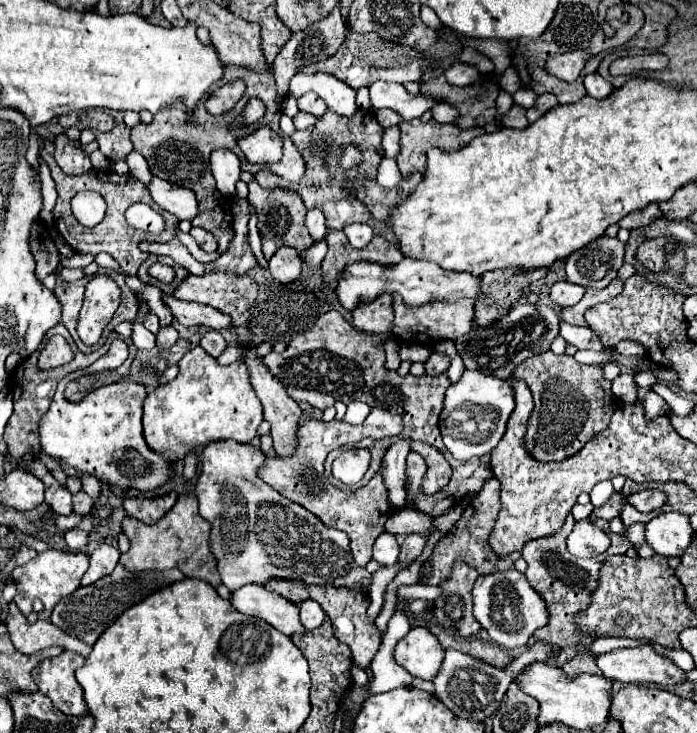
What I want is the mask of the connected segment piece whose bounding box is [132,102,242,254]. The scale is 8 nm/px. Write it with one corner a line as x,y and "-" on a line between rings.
204,102
198,104
194,118
186,116
182,106
170,106
170,110
160,110
150,124
138,124
132,128
132,144
150,166
150,172
158,178
164,178
176,186
190,188
198,198
198,216
192,220
192,226
200,226
214,234
218,240
218,254
228,250
228,244
234,238
232,228
232,200
218,194
214,186
214,178
210,174
210,152
216,148
230,148
236,154
242,154
238,148
238,140
228,130
228,116
220,118
222,122
214,124
214,116
204,110

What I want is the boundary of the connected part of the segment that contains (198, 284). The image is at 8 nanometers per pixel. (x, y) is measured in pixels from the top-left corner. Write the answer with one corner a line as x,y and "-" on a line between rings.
214,272
206,276
188,276
182,280
182,284
176,288
174,298
186,300
186,302
198,302
198,304
210,304
226,314
232,316
232,330
238,334
240,342
248,342
248,330
246,330
246,318
248,318
248,308
254,304
258,286
248,278
248,276
232,276
224,272

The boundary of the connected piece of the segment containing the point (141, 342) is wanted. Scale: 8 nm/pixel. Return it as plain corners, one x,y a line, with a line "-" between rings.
135,293
138,301
140,302
140,310
136,315
136,324
133,327
133,332
131,335
131,340
134,346
138,349
152,349
156,346
155,335
150,331
146,330
144,326
142,326
142,318
144,318
144,314
146,312
150,312
150,308
144,300
142,300
142,296
140,294

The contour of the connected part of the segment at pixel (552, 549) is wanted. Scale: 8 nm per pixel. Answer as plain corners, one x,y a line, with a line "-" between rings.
570,514
566,518
566,526
562,526
562,532
556,532
552,536
546,538
538,538
538,540
530,540
524,544
522,548
522,558
528,562
528,570
526,570
526,578
530,582
530,586
544,598
546,602
546,610
548,610
548,624
542,630
534,632
534,638
544,640
552,646
558,648
566,648
572,644
590,644
596,636
586,636
586,634
578,634
574,628
574,614
584,610
590,604
590,592
596,586
598,580
598,570
604,564
604,560
608,558
608,554
624,554
632,544
618,534
610,532
610,548
606,554
582,560
576,558
568,552
566,548
566,536
572,532
574,528
574,516

